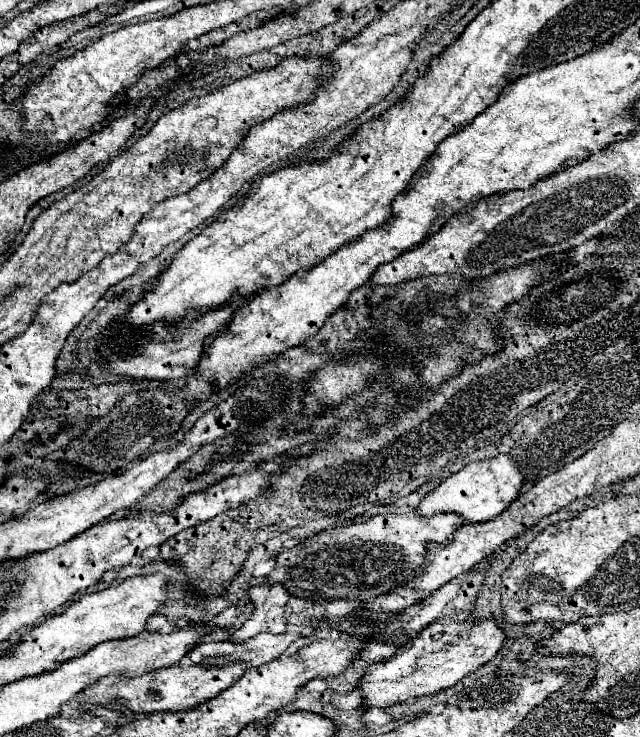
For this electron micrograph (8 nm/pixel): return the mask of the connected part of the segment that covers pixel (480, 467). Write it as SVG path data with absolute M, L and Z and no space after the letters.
M498 456L482 462L472 462L460 472L448 476L438 488L434 488L430 494L424 496L424 500L418 504L416 512L420 516L434 516L440 512L454 512L464 518L468 524L486 522L494 516L498 516L502 510L510 506L510 502L518 496L522 488L522 474L518 470L518 464L508 456Z

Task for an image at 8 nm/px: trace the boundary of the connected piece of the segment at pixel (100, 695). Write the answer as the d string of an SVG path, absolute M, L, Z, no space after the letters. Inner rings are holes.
M228 664L228 668L204 668L204 666L170 666L154 672L146 672L136 678L120 678L120 676L106 676L96 680L88 686L82 696L80 712L90 710L92 706L106 704L106 694L112 702L128 708L136 714L150 714L150 712L186 712L194 710L206 700L218 696L224 688L236 682L246 670L246 664Z

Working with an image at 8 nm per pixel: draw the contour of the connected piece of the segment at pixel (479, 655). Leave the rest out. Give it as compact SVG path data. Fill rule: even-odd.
M460 614L460 622L452 620L452 618L442 618L440 622L442 622L440 626L438 626L438 622L432 622L430 626L420 630L420 634L416 636L416 650L420 648L418 654L400 656L400 664L396 658L392 664L388 664L390 670L386 670L386 662L370 664L366 674L358 680L358 690L362 692L362 708L364 710L368 710L372 706L388 708L396 702L406 702L412 696L434 694L448 686L454 686L464 676L472 674L482 664L490 662L496 656L496 652L500 650L500 646L506 642L504 632L498 628L498 624L492 624L492 620L472 620L470 616L464 618ZM442 634L446 634L444 640L442 640ZM402 668L416 670L416 672L402 672Z

